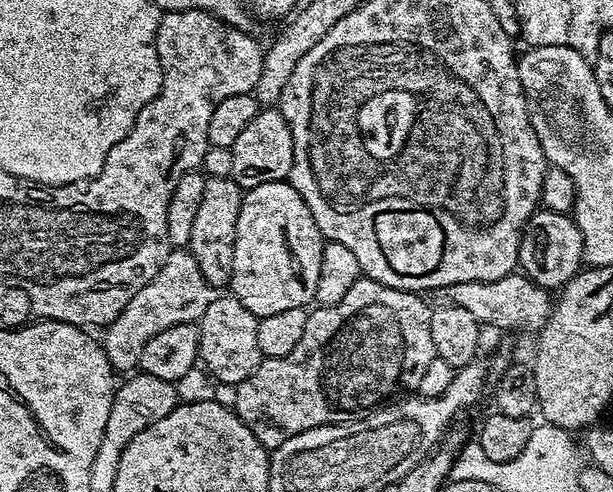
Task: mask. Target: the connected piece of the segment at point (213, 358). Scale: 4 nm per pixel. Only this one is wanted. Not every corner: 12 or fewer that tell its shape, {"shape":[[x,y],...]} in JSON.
{"shape":[[214,295],[199,321],[199,360],[236,386],[261,365],[258,316]]}

